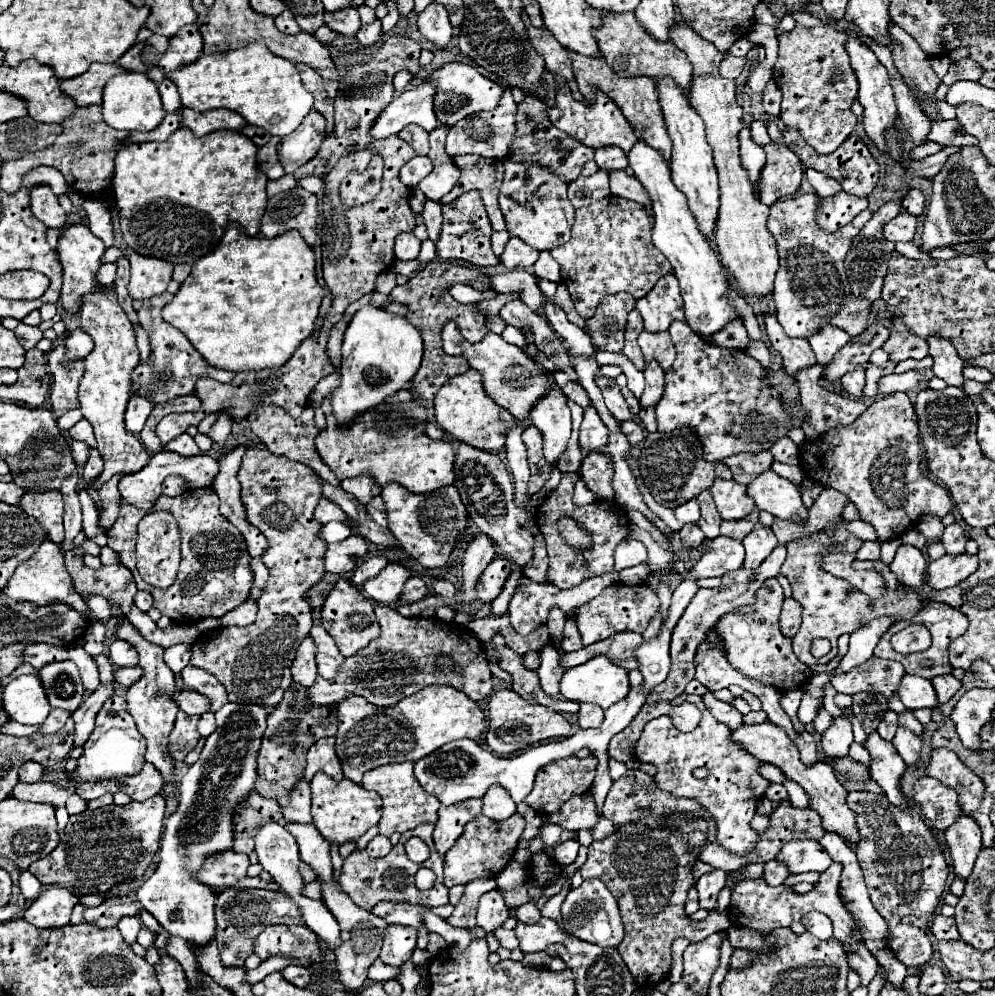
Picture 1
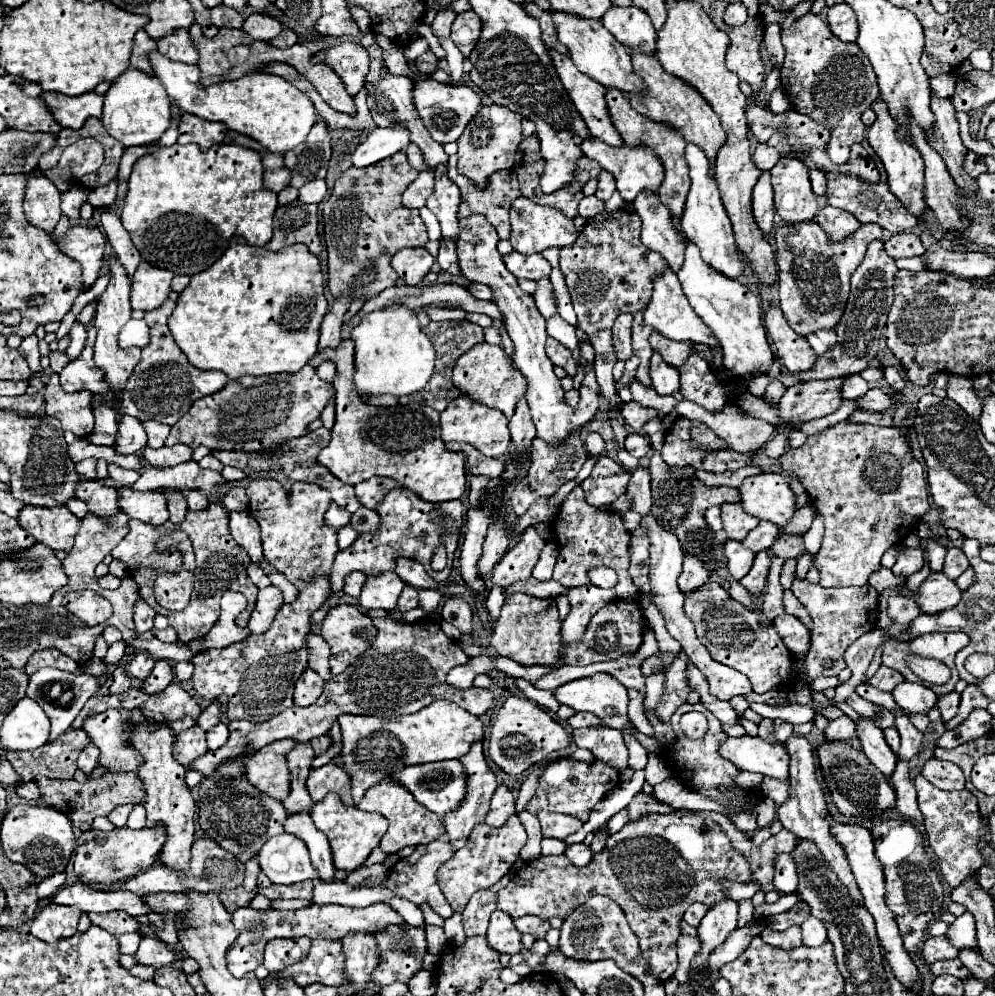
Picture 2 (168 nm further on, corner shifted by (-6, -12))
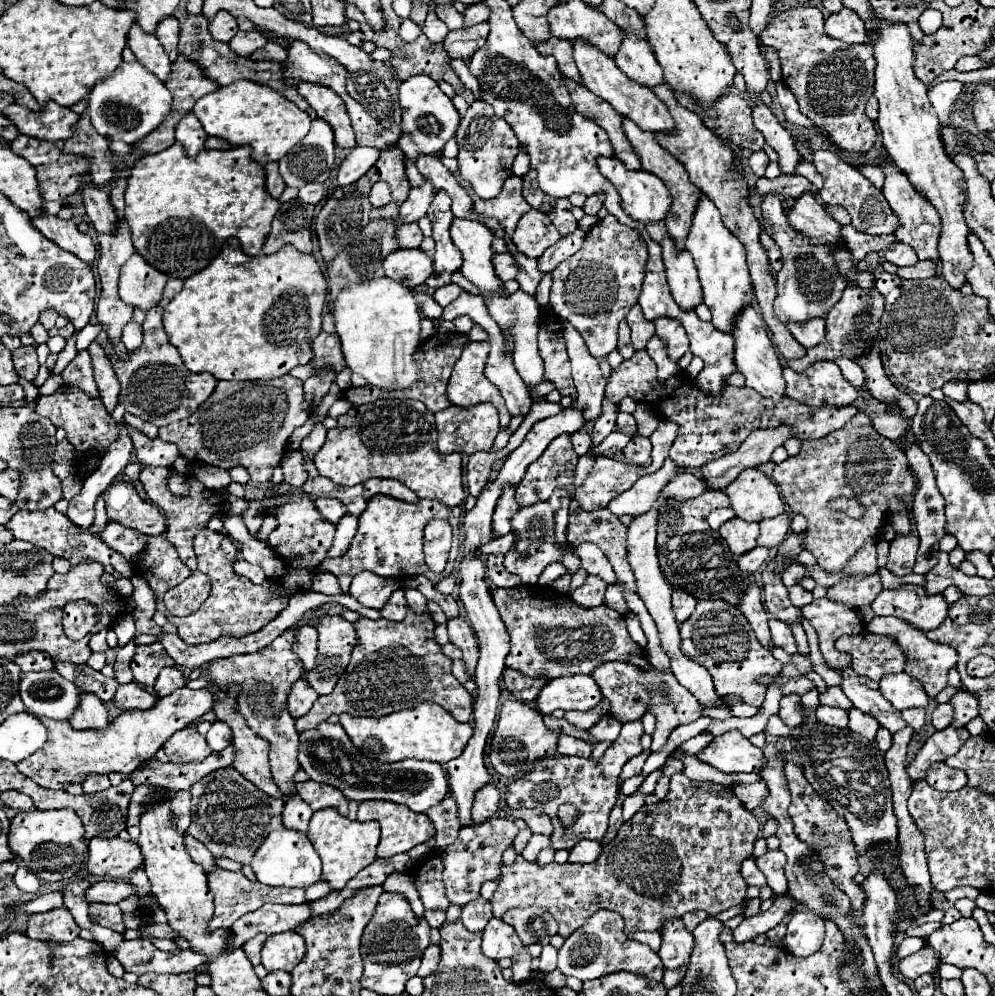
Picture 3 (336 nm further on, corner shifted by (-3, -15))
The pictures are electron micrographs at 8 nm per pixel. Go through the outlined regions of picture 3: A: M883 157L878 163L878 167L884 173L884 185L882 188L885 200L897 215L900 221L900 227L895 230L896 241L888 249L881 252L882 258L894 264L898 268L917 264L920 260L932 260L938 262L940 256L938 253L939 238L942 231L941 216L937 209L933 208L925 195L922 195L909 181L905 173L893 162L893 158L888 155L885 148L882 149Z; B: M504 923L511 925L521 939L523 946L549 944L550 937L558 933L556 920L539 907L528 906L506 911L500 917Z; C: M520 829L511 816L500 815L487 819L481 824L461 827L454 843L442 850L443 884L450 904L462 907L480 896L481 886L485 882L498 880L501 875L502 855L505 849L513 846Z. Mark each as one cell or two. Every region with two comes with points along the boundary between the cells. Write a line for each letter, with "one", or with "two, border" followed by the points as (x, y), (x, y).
A: two, border (896, 240), (898, 239), (908, 244), (919, 260)
B: one
C: one

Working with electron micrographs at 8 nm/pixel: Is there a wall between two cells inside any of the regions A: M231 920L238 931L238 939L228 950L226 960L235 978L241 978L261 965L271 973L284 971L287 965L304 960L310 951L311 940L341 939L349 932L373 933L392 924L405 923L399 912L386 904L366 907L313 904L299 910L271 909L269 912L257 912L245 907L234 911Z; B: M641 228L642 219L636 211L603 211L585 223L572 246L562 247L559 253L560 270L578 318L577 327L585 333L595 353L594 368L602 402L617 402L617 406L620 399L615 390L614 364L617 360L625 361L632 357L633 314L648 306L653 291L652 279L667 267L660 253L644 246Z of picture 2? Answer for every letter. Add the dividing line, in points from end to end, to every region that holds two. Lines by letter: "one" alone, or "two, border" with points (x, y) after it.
A: two, border (310, 941), (306, 936), (273, 938), (264, 947), (262, 954), (263, 964)
B: two, border (632, 315), (628, 312), (622, 312), (613, 321), (611, 328), (612, 346), (617, 359)

